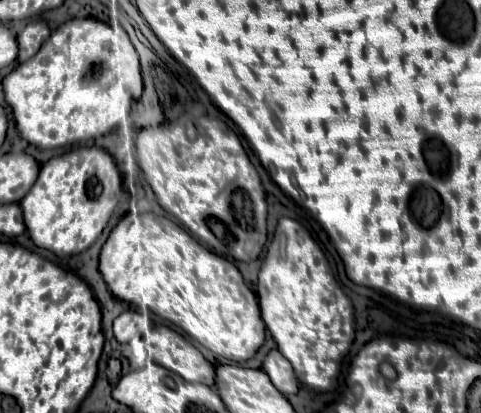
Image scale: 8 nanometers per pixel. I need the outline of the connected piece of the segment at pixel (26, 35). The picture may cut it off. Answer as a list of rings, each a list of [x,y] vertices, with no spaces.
[[[31,23],[31,25],[27,25],[21,31],[19,39],[17,39],[17,43],[19,43],[17,63],[29,61],[41,49],[41,45],[49,39],[49,33],[51,31],[49,31],[49,27],[45,23]]]

